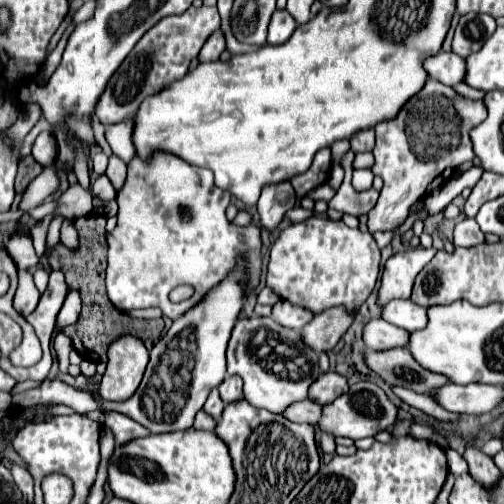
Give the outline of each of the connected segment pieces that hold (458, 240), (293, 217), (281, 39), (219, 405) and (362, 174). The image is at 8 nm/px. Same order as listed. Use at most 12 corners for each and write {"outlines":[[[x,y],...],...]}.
{"outlines":[[[474,219],[456,223],[454,245],[484,243]],[[295,206],[286,213],[293,223],[313,216],[311,210]],[[276,9],[270,29],[270,45],[286,43],[296,19],[286,9]],[[218,389],[208,395],[204,411],[220,419],[224,401],[220,401]],[[354,171],[352,185],[356,191],[372,187],[372,171]]]}

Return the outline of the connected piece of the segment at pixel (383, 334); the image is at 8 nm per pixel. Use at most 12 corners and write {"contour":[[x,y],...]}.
{"contour":[[372,319],[364,343],[372,351],[408,347],[410,333]]}

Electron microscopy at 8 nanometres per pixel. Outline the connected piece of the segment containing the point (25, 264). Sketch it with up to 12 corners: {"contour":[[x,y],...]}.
{"contour":[[9,233],[6,250],[18,269],[38,265],[30,237]]}

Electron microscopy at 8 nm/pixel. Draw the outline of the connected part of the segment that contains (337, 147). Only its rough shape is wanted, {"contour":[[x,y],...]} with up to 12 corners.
{"contour":[[348,141],[332,145],[332,165],[340,165],[350,149]]}

